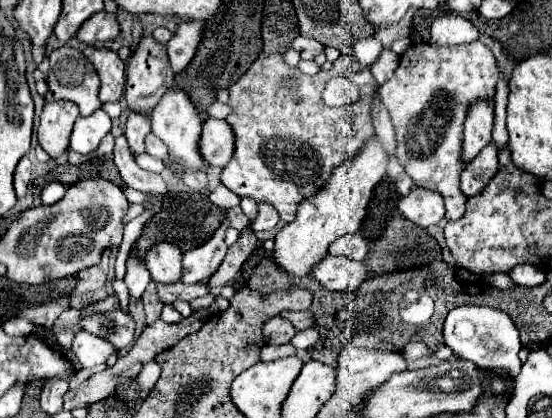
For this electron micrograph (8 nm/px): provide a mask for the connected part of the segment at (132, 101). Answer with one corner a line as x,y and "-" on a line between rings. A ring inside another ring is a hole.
144,36
136,48
136,52
132,54
130,62
128,62
128,70
126,70
126,102
128,108
136,114
148,114
152,112
152,108
158,104
160,96
174,84
174,72
168,64
168,56
166,56
166,46
156,44
152,36

